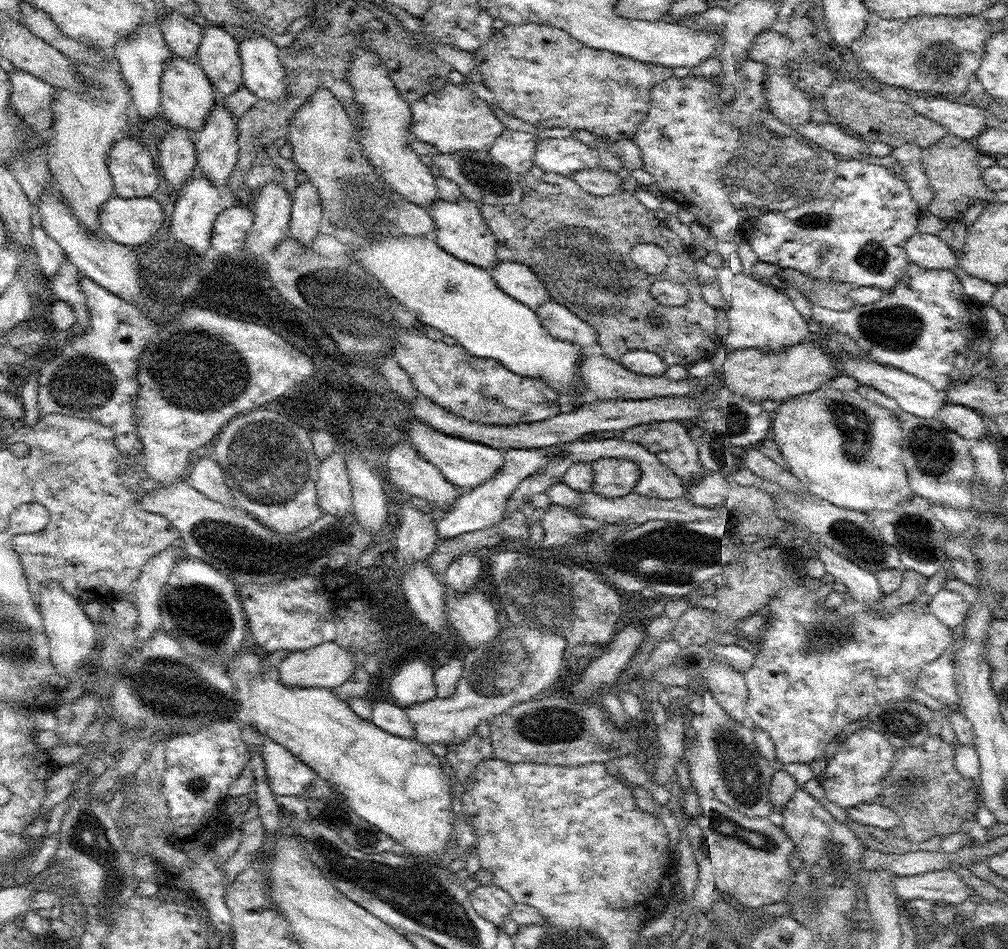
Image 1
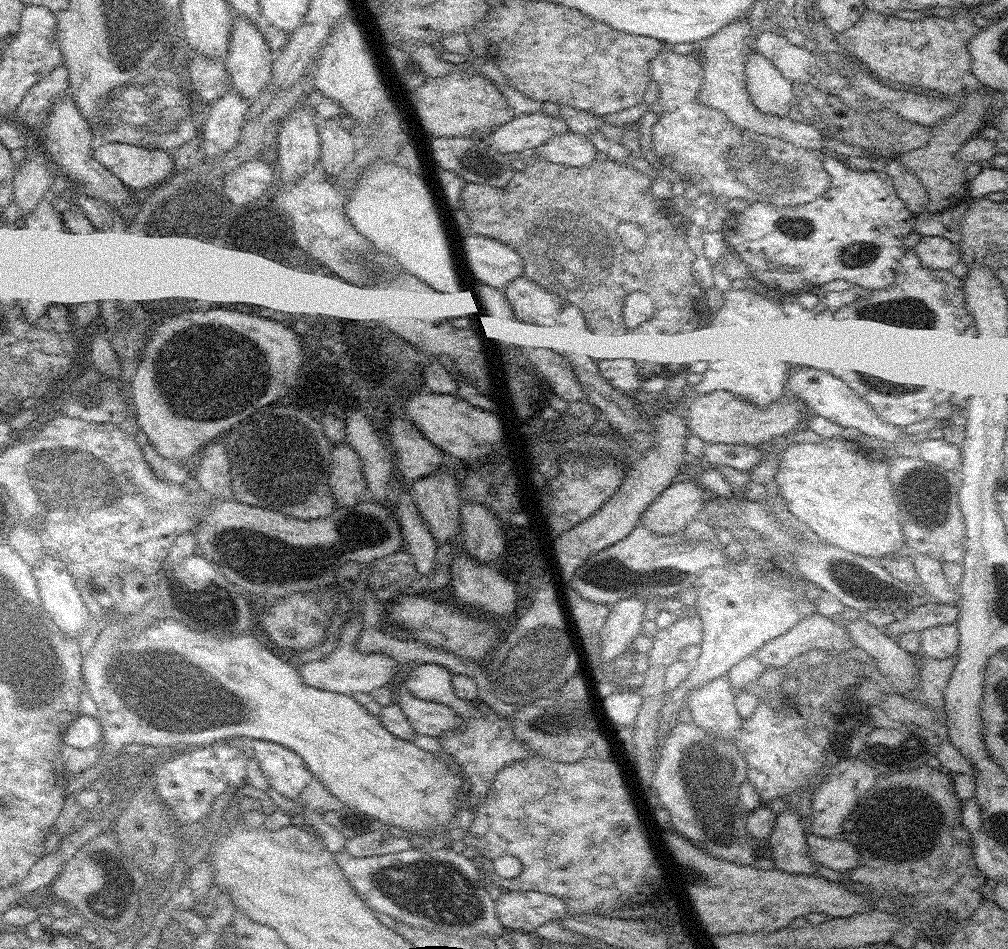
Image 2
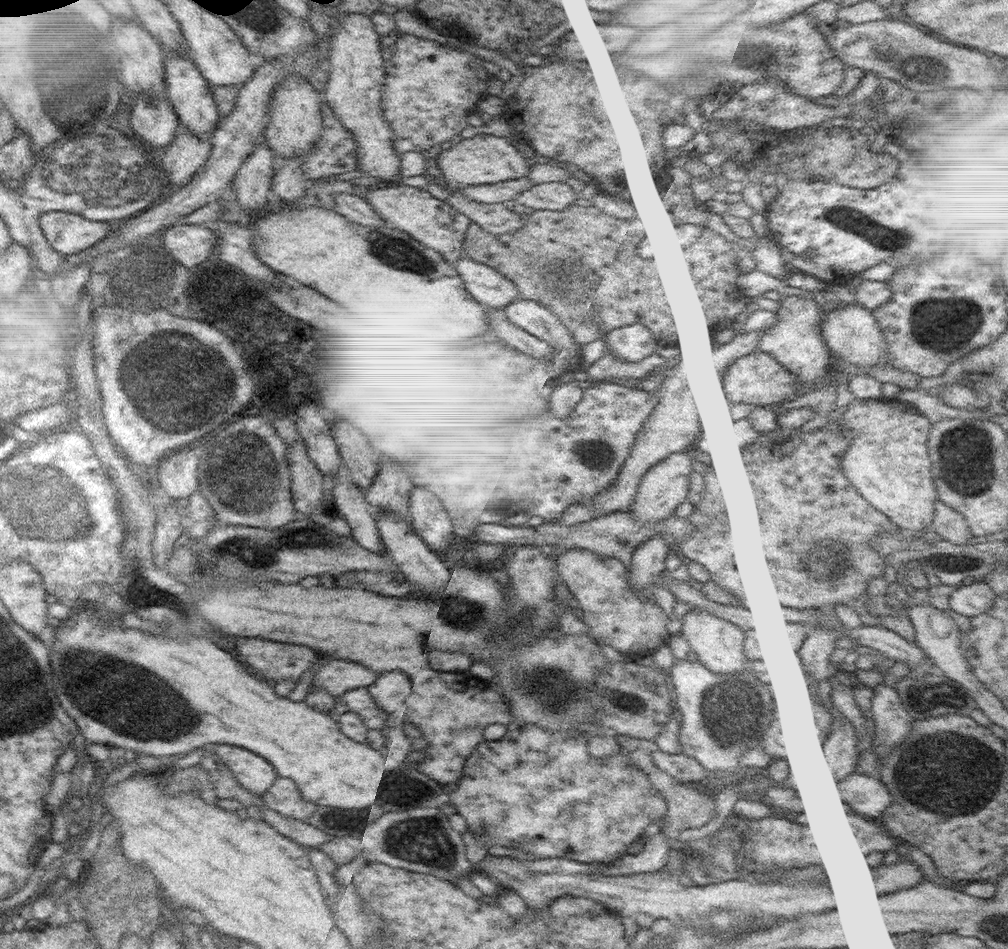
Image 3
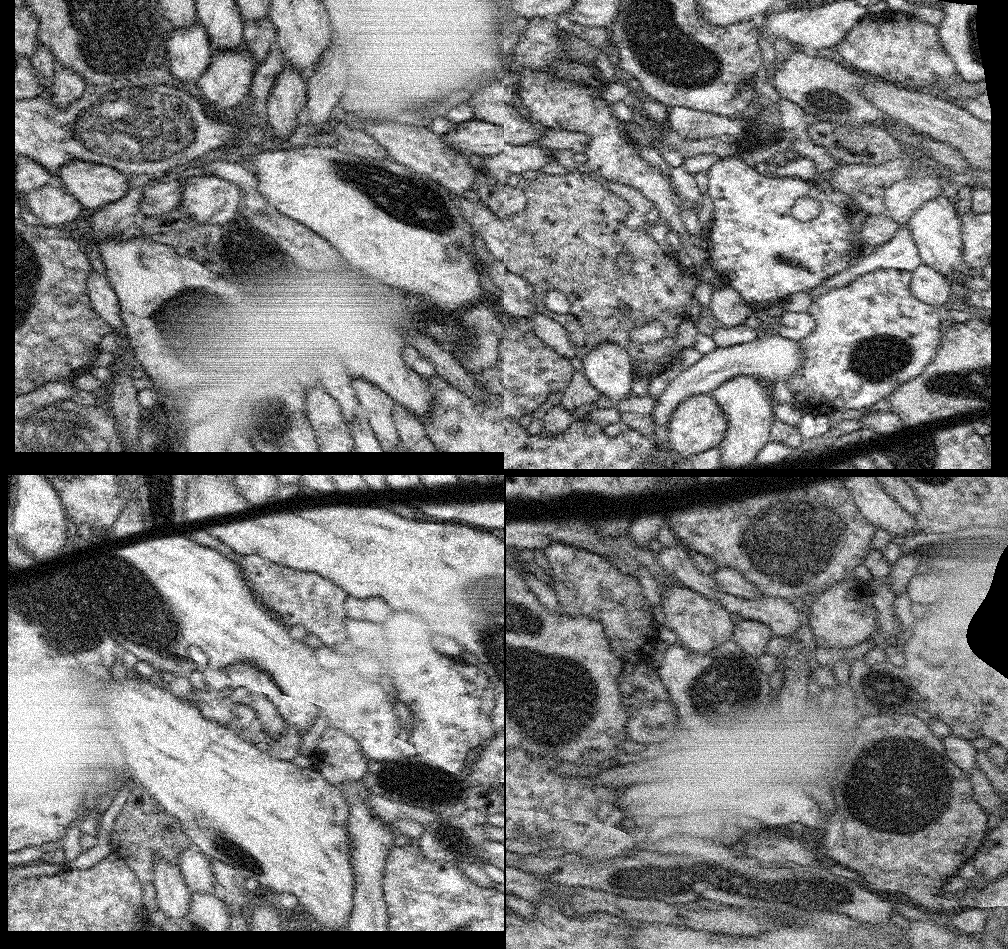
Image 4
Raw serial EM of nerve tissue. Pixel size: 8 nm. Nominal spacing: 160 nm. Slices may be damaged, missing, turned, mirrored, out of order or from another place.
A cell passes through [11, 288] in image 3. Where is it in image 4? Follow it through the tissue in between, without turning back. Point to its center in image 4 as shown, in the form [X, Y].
[53, 205]

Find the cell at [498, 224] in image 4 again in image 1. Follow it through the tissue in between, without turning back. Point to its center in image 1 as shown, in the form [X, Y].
[518, 280]

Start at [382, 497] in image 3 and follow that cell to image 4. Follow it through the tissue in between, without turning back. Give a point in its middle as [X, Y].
[411, 430]

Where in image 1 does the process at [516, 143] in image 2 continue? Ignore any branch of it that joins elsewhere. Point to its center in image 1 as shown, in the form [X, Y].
[563, 156]

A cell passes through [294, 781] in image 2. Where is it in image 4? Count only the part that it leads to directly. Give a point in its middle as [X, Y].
[298, 708]

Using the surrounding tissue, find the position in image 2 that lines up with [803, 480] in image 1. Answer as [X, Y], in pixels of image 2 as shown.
[791, 515]

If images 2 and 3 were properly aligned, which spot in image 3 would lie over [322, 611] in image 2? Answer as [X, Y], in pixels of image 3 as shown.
[282, 625]

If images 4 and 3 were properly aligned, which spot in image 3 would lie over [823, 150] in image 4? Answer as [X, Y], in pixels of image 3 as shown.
[907, 114]

